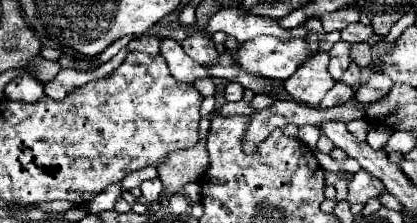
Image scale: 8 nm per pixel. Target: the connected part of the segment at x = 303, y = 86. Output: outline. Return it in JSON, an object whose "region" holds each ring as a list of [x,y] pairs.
{"region":[[[319,52],[311,60],[307,60],[289,80],[283,82],[285,90],[297,100],[307,106],[317,106],[321,98],[335,86],[335,80],[327,72],[329,54]]]}

